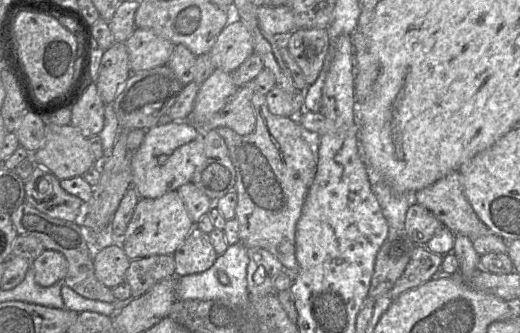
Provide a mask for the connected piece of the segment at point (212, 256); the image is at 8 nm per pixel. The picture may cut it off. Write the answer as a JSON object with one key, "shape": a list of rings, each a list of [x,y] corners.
{"shape":[[[194,226],[173,254],[175,275],[182,277],[206,271],[217,259],[209,234]]]}

